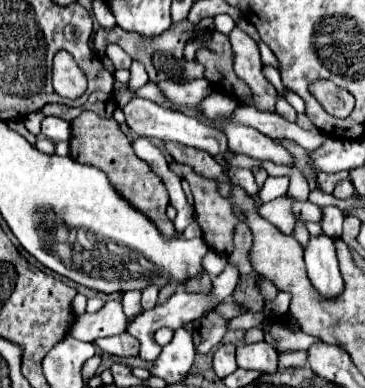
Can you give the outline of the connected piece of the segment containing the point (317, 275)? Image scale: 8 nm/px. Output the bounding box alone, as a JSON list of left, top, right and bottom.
[305,234,343,298]

